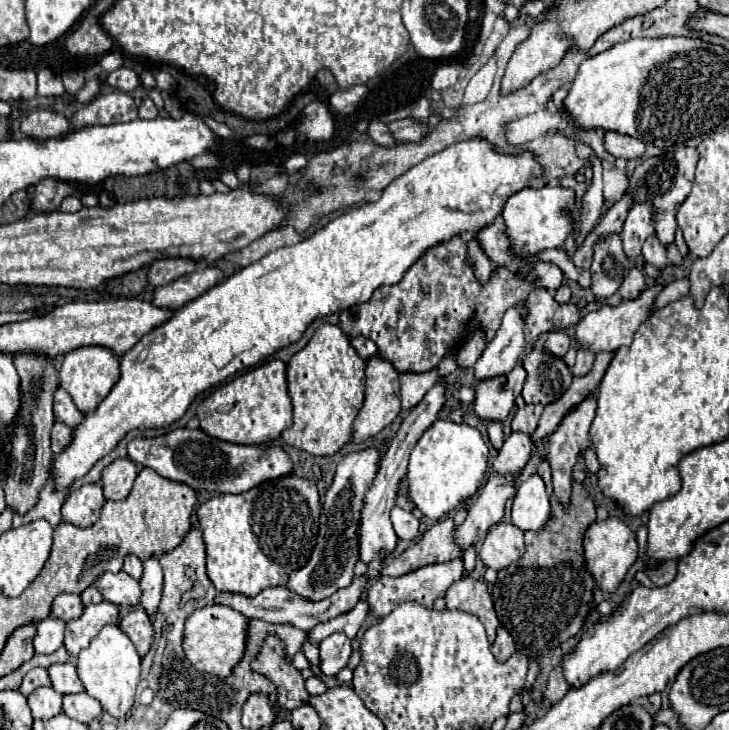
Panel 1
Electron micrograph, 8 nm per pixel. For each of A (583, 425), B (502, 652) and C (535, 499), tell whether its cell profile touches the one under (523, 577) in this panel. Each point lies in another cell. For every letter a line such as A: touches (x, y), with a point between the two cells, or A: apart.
A: touches (552, 484)
B: touches (510, 635)
C: touches (549, 504)

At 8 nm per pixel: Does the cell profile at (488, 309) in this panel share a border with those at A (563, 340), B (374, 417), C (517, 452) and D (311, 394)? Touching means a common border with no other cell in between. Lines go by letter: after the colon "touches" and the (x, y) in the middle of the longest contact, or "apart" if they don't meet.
A: touches (555, 330)
B: touches (390, 363)
C: apart
D: touches (344, 331)

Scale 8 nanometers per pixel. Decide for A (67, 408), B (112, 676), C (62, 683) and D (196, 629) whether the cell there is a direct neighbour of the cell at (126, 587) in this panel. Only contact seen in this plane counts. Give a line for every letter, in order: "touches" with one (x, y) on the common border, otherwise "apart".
A: apart
B: apart
C: apart
D: apart

